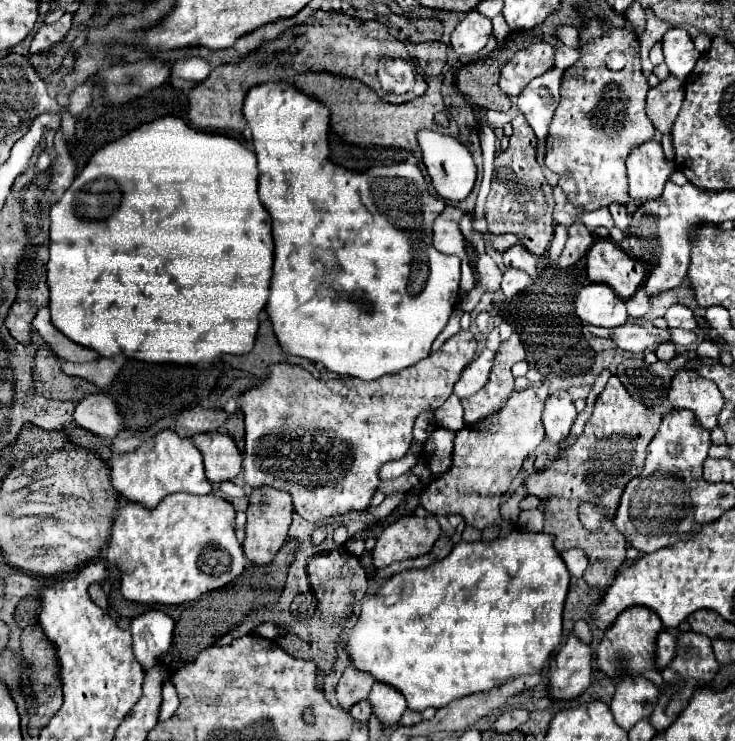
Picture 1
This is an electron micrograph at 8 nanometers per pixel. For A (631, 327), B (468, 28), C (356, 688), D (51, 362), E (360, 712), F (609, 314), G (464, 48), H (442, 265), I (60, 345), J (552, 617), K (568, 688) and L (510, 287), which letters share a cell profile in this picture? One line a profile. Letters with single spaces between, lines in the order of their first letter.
A
B G
C
D
E
F
H
I
J
K
L

